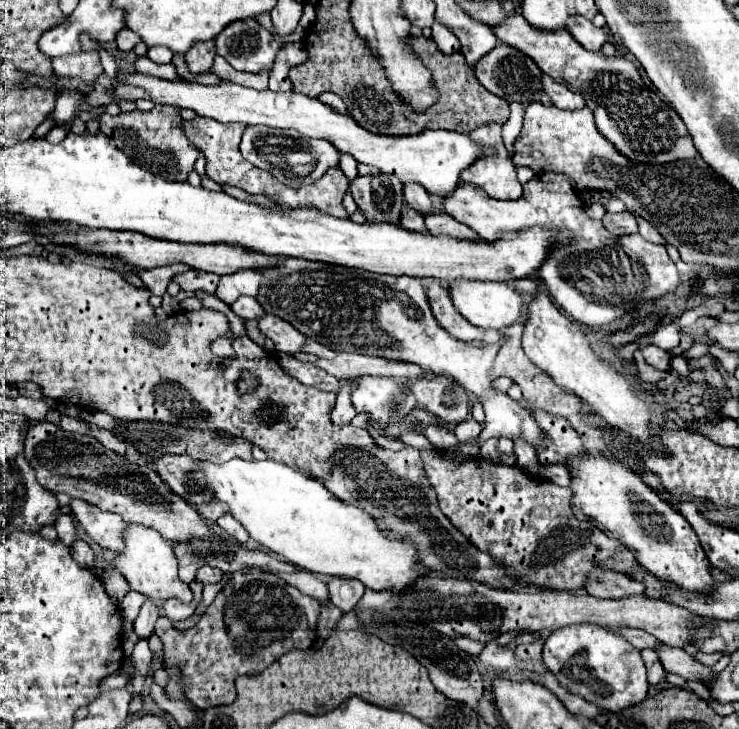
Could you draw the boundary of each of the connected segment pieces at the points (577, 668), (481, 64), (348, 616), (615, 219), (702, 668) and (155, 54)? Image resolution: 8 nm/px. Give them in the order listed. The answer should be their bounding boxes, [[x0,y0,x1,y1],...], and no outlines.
[[542,623,648,711],[474,43,542,105],[335,610,359,630],[602,213,638,237],[654,643,712,685],[147,46,172,63]]

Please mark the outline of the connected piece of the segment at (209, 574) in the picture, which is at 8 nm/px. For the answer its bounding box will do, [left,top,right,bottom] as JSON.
[196,565,224,583]

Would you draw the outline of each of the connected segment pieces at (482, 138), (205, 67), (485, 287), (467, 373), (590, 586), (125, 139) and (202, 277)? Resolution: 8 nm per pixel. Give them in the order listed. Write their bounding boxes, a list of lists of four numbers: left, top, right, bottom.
[[460,123,522,199],[186,41,216,73],[448,281,524,329],[256,259,542,449],[584,567,646,599],[98,105,198,181],[174,271,218,293]]

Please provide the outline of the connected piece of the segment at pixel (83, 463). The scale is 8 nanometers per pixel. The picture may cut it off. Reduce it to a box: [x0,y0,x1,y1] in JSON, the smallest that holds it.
[24,421,214,541]

